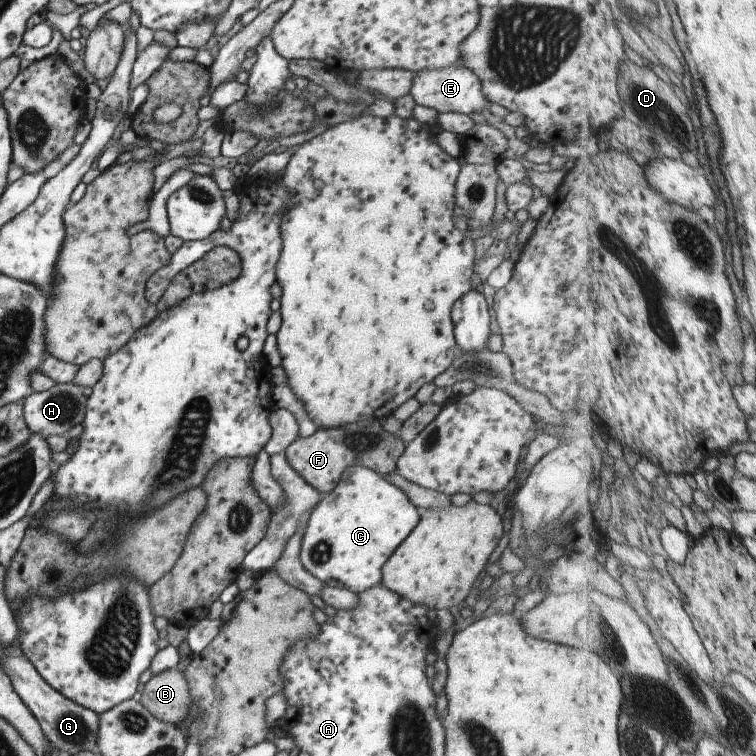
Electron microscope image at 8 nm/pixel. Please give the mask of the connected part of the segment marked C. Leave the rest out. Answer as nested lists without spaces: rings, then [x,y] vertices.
[[[350,466],[343,470],[337,486],[331,492],[319,496],[319,502],[305,518],[299,562],[324,586],[344,588],[357,595],[381,582],[381,566],[411,532],[417,521],[418,509],[397,486],[364,466]]]

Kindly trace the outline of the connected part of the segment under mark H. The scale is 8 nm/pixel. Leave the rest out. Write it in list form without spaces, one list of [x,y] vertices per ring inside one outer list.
[[[55,383],[49,390],[30,392],[22,398],[22,419],[30,434],[39,434],[41,438],[45,439],[55,434],[70,436],[72,434],[69,434],[69,429],[83,422],[86,400],[87,392],[75,386],[75,383]]]

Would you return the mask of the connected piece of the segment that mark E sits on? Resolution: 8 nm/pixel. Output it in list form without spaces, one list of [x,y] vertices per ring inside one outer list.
[[[459,63],[439,68],[439,70],[413,72],[409,94],[411,94],[414,104],[417,104],[417,106],[433,108],[435,112],[459,112],[459,114],[465,116],[472,112],[481,112],[483,108],[487,107],[487,102],[489,102],[481,94],[479,80],[471,74],[468,68]]]

